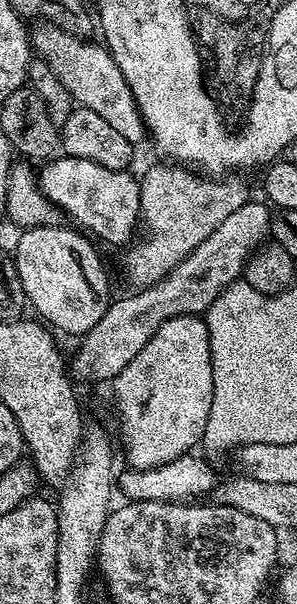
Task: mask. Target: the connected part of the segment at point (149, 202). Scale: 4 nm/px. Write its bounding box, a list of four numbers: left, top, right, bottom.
[123,166,249,289]

